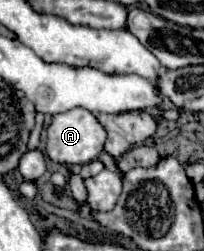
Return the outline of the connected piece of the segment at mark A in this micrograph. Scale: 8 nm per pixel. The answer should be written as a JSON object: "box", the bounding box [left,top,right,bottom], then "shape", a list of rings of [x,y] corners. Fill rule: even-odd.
{"box":[46,108,106,166],"shape":[[[72,108],[68,112],[56,114],[46,132],[48,132],[48,136],[46,136],[48,158],[52,162],[64,164],[64,166],[74,166],[74,164],[82,166],[82,164],[96,160],[96,156],[104,150],[104,142],[106,142],[106,130],[100,126],[100,122],[94,118],[94,114],[84,108]]]}

